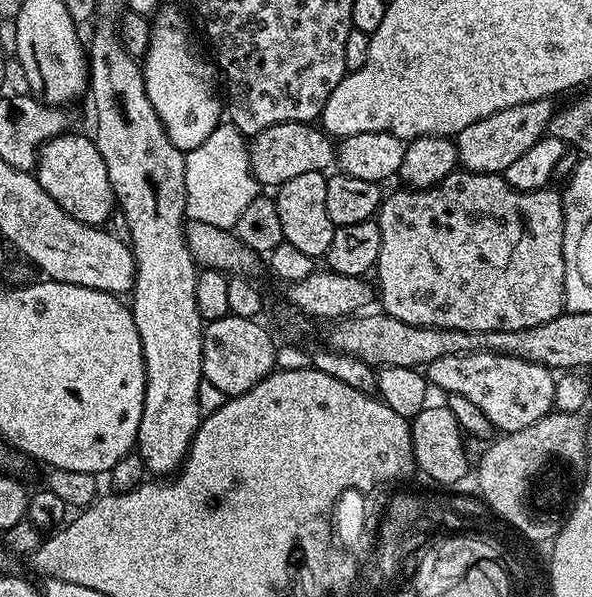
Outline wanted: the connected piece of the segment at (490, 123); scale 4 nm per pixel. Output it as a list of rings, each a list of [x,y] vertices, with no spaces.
[[[543,97],[530,103],[518,103],[518,107],[506,107],[506,111],[486,115],[486,119],[478,119],[478,123],[470,123],[470,127],[454,138],[457,162],[470,173],[503,174],[510,163],[516,162],[526,151],[530,151],[530,147],[534,147],[534,143],[538,143],[538,139],[545,137],[553,112],[553,98]]]

